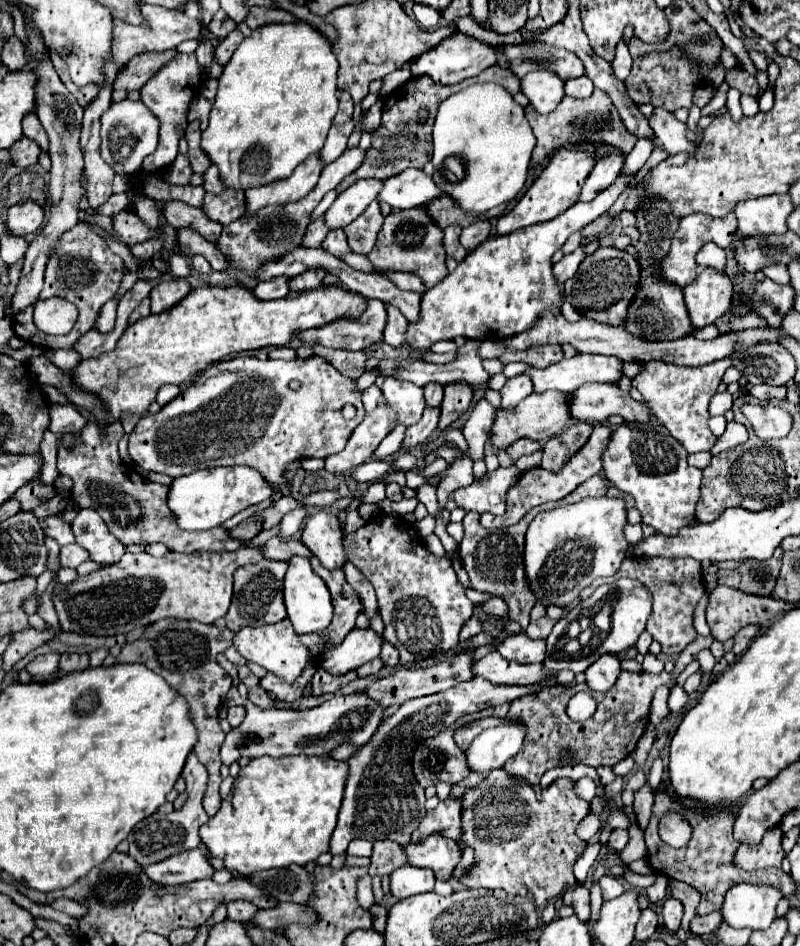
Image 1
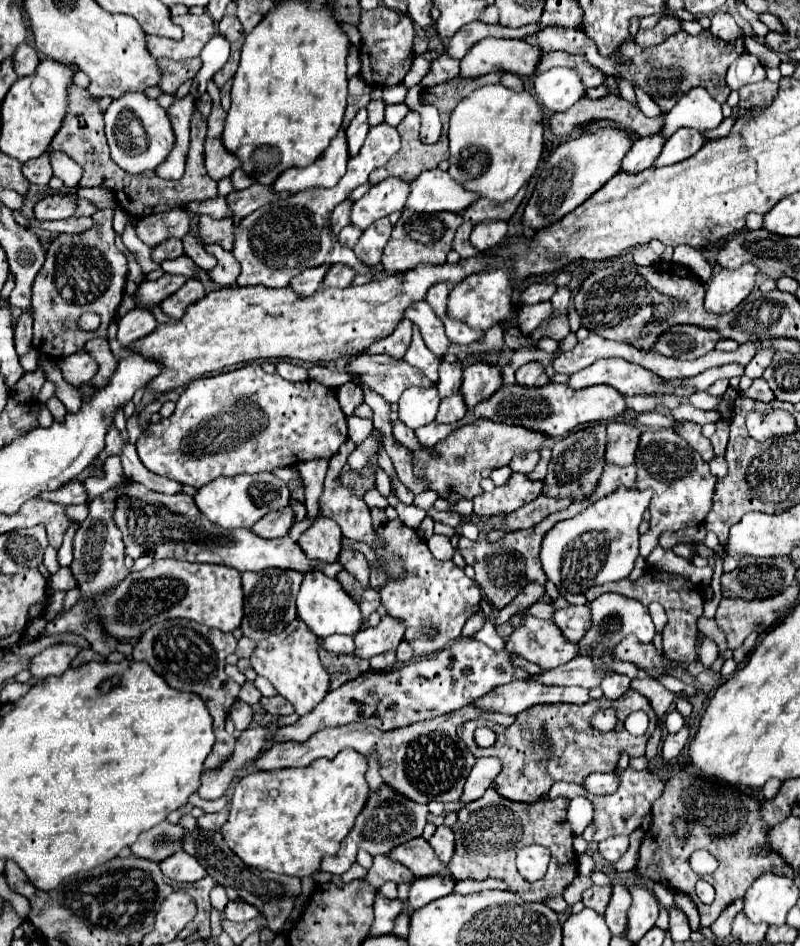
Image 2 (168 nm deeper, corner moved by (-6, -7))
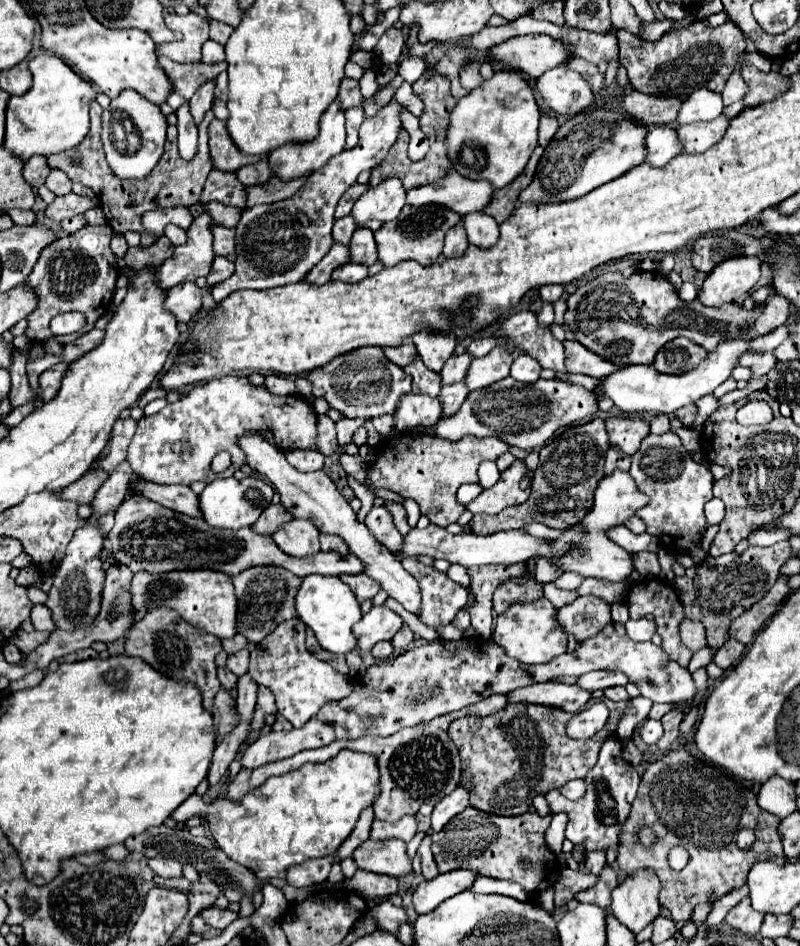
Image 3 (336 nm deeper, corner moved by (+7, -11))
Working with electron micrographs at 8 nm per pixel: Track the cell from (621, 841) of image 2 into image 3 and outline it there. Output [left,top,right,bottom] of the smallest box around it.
[585,851,607,875]

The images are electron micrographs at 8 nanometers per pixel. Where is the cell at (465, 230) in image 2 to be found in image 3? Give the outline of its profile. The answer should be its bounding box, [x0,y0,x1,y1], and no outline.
[443,223,469,257]

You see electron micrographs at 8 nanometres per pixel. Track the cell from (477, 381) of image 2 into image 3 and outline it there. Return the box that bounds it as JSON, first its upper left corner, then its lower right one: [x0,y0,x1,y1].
[465,345,513,391]

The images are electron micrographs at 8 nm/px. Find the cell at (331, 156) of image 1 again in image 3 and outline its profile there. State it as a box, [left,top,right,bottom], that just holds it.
[345,107,365,149]

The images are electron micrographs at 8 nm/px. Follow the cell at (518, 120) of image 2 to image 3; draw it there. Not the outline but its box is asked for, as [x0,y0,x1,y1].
[447,71,539,189]

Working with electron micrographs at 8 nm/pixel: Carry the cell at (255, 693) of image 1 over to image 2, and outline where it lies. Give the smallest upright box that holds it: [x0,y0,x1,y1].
[238,683,262,705]

